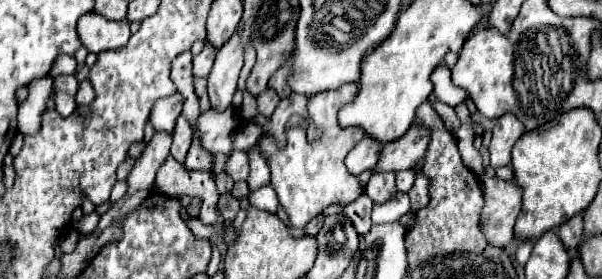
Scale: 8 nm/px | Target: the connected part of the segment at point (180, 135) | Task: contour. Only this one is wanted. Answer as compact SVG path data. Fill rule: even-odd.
M181 115L181 117L177 119L175 129L173 129L173 145L171 145L171 155L173 155L179 163L185 161L185 155L187 155L187 151L189 151L189 147L191 147L191 137L193 137L193 131L191 131L189 123L185 121L185 117Z

